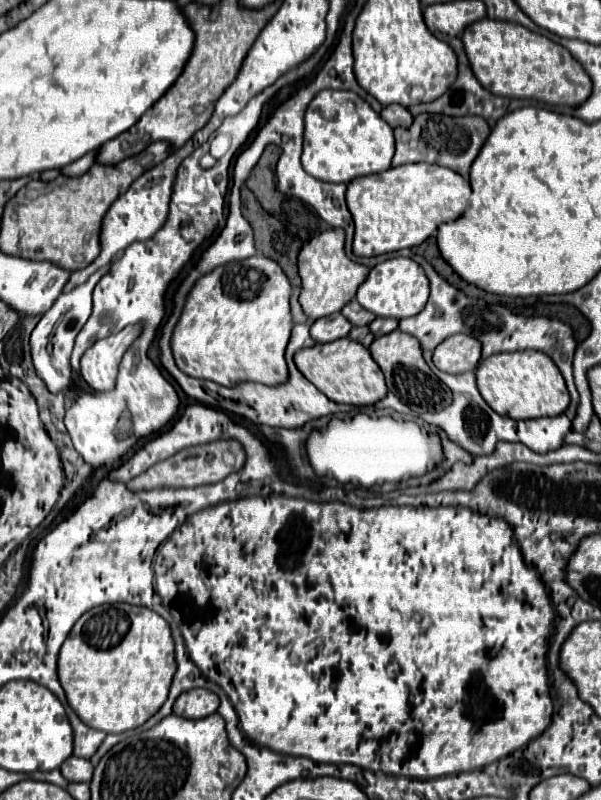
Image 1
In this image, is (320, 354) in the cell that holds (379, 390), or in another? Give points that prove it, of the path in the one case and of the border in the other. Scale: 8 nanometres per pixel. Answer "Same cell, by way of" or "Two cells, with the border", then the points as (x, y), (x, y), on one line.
Same cell, by way of (374, 396)

